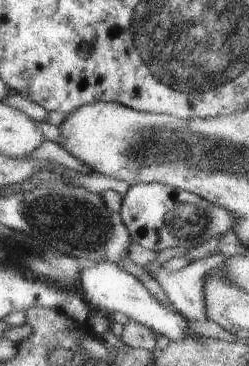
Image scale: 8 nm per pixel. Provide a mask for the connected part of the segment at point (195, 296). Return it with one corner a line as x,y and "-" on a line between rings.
224,254
204,256
196,262
188,263
179,270
166,270
164,266
156,266
152,270
152,278
162,288
173,309
187,321
204,322
203,275
210,269
219,266
226,260

